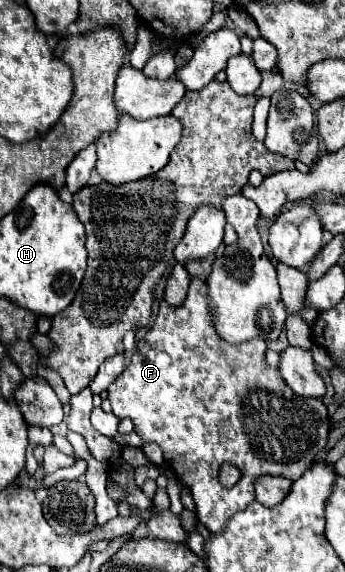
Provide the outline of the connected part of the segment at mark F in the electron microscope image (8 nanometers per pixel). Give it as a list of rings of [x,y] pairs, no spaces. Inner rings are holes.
[[[191,278],[191,286],[187,292],[187,300],[173,308],[169,306],[165,300],[159,304],[159,312],[155,318],[155,324],[149,328],[149,332],[143,336],[143,340],[137,344],[135,354],[131,356],[131,362],[127,364],[125,372],[107,388],[109,394],[109,402],[113,406],[113,414],[119,418],[131,418],[135,424],[135,432],[143,438],[143,442],[155,442],[161,446],[163,454],[165,454],[165,462],[173,466],[173,470],[177,472],[177,478],[181,480],[181,484],[185,488],[191,490],[195,506],[197,506],[197,518],[201,518],[201,524],[209,530],[209,532],[223,532],[223,524],[227,524],[227,520],[231,520],[231,516],[235,516],[235,512],[241,512],[247,504],[253,502],[253,492],[255,492],[255,480],[263,474],[271,474],[271,476],[283,476],[289,480],[297,480],[315,460],[315,452],[321,452],[327,444],[327,432],[329,432],[329,416],[327,416],[327,408],[323,404],[321,398],[299,398],[291,392],[291,388],[287,388],[287,384],[283,382],[281,374],[277,368],[269,368],[265,364],[265,350],[267,350],[267,342],[263,338],[253,338],[247,340],[243,344],[227,344],[217,332],[215,332],[215,324],[211,324],[211,302],[207,300],[207,284],[199,278]],[[231,462],[241,470],[241,480],[233,486],[233,488],[225,488],[221,486],[217,474],[221,464]]]

